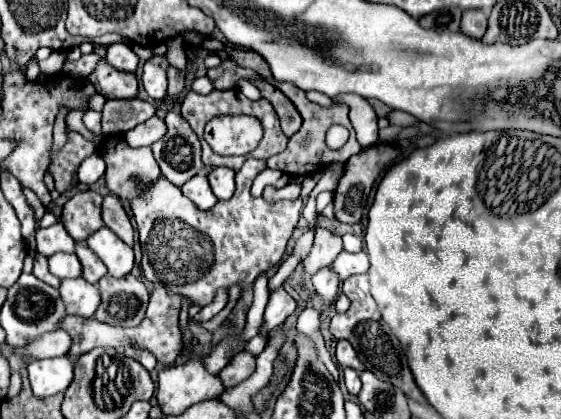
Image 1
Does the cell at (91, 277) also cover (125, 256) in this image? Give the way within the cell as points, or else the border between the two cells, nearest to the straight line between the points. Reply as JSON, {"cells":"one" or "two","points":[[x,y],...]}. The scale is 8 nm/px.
{"cells":"two","points":[[85,243],[93,251],[93,254],[96,254],[97,258],[100,258],[101,262],[104,263],[104,265],[108,268],[107,274]]}

